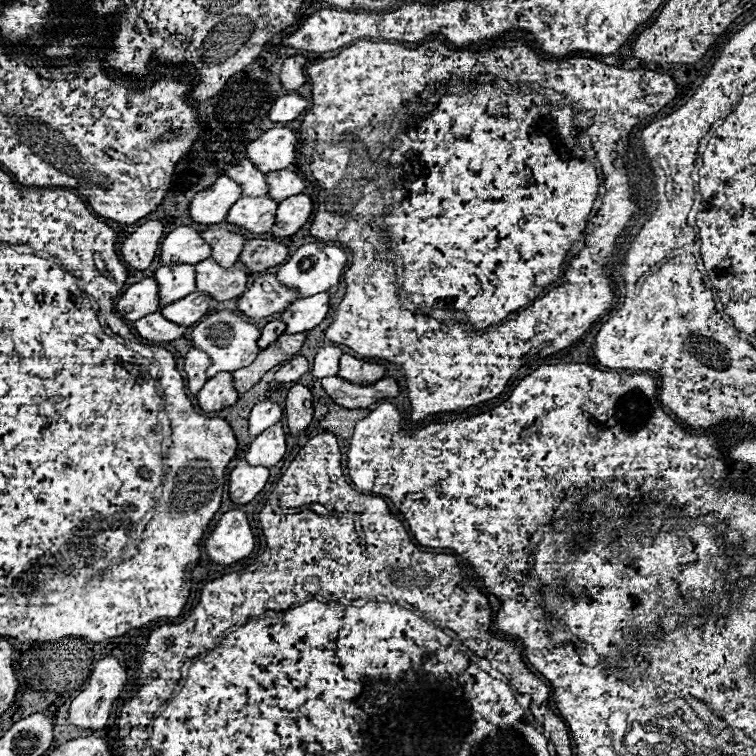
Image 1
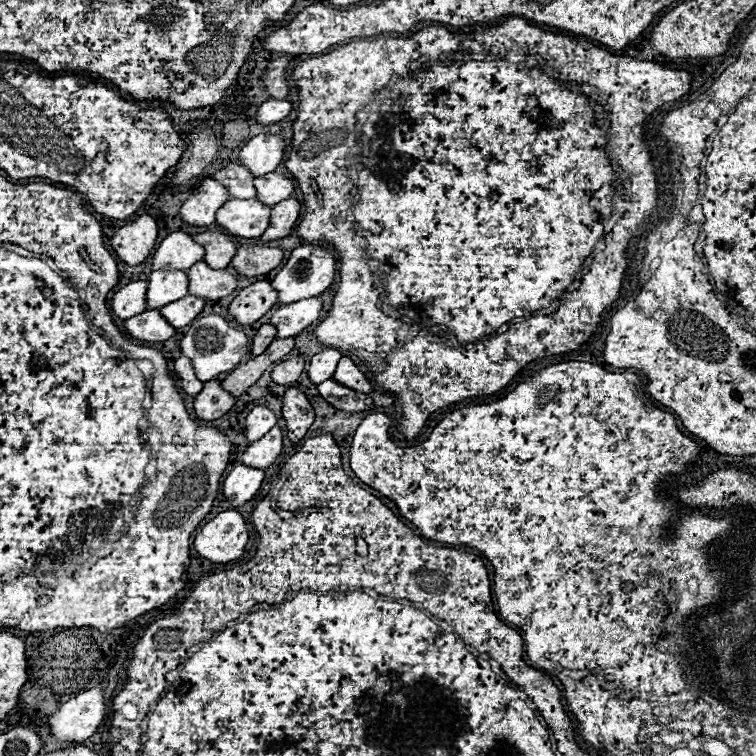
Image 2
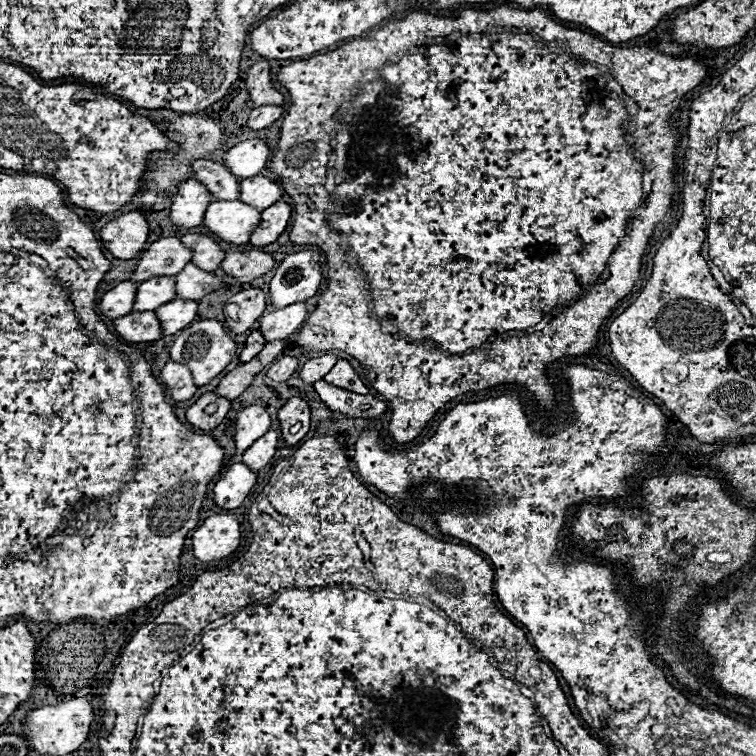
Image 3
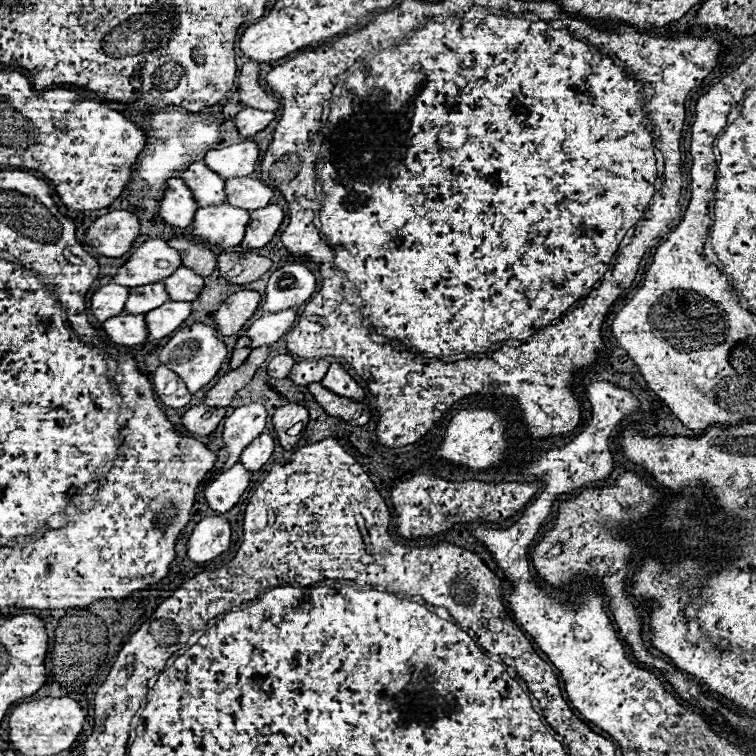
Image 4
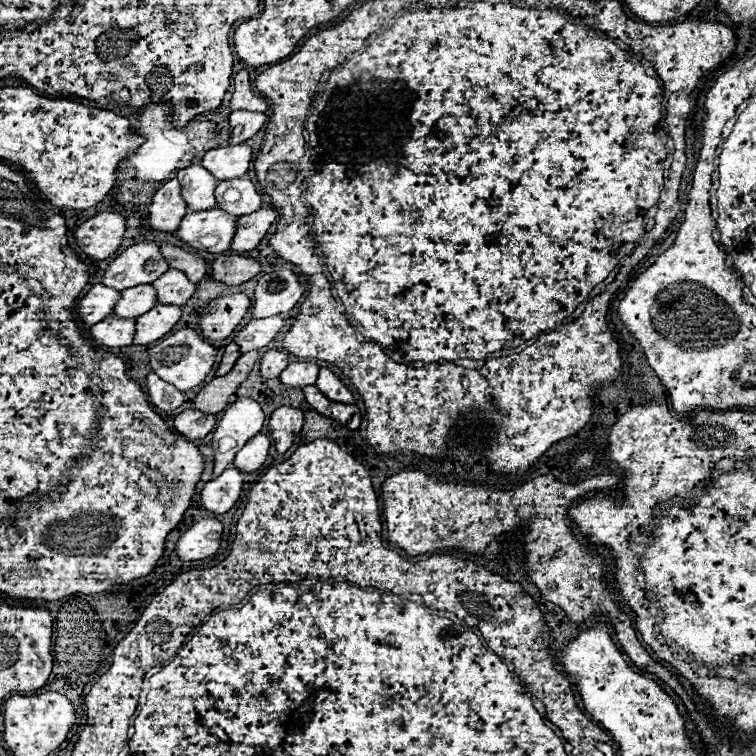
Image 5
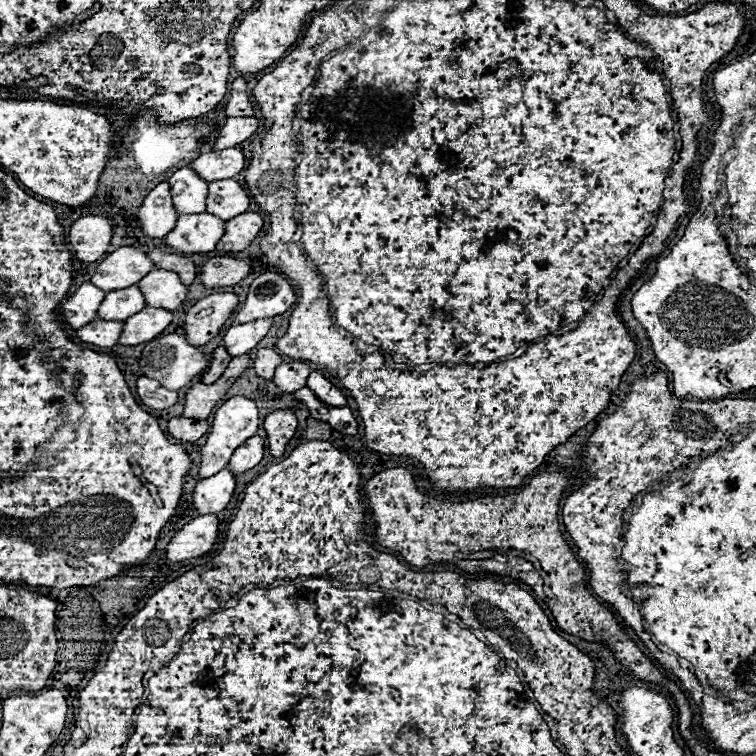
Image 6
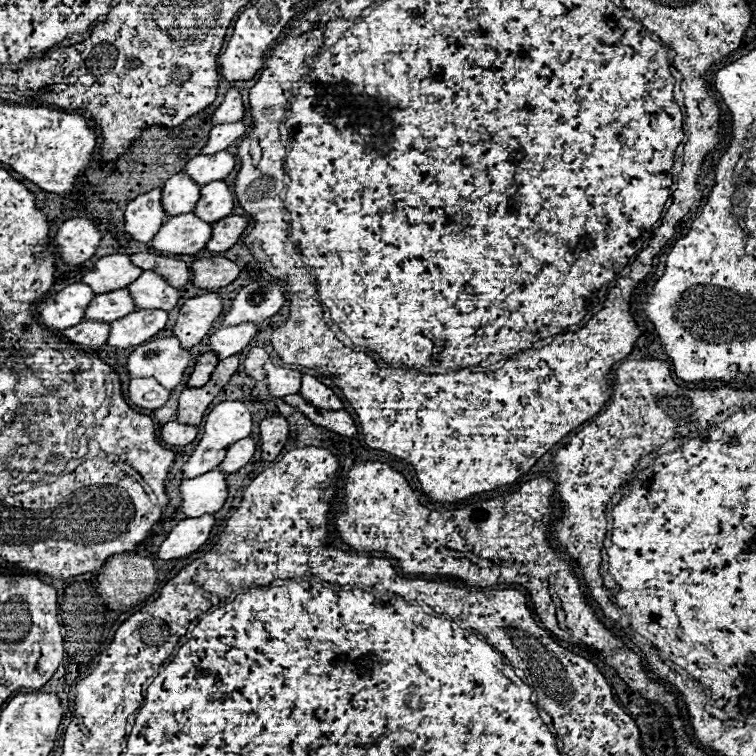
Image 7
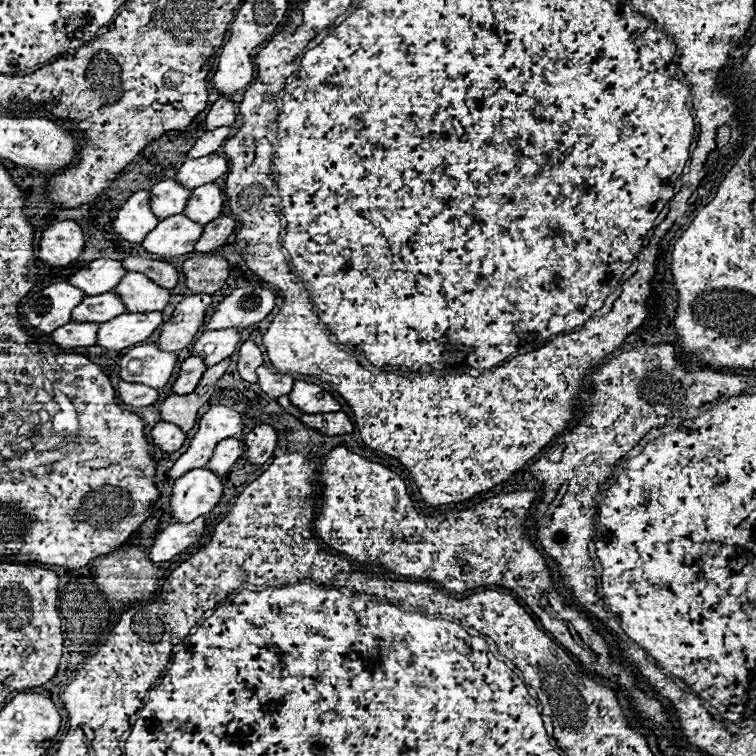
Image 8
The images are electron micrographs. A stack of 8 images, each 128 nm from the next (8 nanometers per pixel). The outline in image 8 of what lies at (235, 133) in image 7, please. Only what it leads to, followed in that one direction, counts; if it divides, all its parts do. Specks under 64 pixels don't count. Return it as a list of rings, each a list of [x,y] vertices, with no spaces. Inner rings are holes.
[[[220,126],[220,128],[214,128],[214,130],[206,132],[202,138],[198,138],[198,142],[194,144],[194,148],[188,152],[188,158],[208,156],[208,154],[216,152],[228,140],[230,132],[232,132],[230,126]]]

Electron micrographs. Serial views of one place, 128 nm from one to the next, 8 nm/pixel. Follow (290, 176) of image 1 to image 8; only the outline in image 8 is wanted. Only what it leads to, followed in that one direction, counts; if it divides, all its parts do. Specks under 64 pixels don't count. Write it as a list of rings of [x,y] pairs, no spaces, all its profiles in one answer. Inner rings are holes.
[[[204,184],[192,190],[184,214],[198,224],[208,224],[212,218],[218,218],[224,206],[224,194],[218,184]]]

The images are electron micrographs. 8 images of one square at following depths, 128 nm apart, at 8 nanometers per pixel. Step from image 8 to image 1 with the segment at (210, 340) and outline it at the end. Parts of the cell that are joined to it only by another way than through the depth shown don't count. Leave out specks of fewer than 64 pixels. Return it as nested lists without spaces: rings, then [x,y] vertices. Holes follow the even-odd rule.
[[[328,292],[296,300],[288,310],[282,312],[282,320],[288,324],[286,332],[308,332],[316,328],[326,318],[328,308],[330,308]]]

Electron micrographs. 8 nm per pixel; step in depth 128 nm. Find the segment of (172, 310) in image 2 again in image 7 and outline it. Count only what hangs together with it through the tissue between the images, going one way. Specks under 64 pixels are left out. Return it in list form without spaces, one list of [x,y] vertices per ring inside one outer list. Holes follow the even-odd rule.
[[[136,310],[112,322],[108,344],[116,348],[130,348],[148,342],[166,324],[168,312],[164,310]]]

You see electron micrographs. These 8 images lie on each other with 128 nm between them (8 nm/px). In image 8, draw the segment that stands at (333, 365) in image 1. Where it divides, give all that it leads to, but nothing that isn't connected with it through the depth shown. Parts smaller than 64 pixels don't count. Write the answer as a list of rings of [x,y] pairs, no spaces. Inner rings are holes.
[[[260,366],[256,370],[256,374],[258,374],[258,384],[260,384],[262,392],[266,392],[268,396],[278,398],[278,396],[284,396],[284,394],[292,392],[292,384],[294,384],[292,376],[274,372],[268,366]]]

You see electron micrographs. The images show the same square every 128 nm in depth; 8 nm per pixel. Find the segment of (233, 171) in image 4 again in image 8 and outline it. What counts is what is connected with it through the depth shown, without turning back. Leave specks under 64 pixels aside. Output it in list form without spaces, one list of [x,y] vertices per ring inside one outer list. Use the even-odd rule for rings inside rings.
[[[210,154],[202,158],[188,158],[178,170],[176,180],[180,180],[180,184],[192,190],[200,188],[200,184],[216,182],[226,172],[228,172],[228,160],[220,154]]]

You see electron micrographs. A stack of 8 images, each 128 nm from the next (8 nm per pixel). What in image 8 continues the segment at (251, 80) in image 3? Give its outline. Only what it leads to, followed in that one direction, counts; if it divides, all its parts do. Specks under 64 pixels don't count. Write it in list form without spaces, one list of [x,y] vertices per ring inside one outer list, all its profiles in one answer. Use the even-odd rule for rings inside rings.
[[[218,98],[208,116],[206,116],[206,130],[212,130],[212,128],[220,128],[220,124],[228,124],[232,126],[236,122],[236,106],[230,98]]]

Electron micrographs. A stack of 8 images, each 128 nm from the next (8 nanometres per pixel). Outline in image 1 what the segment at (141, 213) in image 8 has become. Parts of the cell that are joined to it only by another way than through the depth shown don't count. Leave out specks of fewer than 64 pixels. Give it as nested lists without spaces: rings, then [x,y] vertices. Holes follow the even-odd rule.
[[[220,176],[212,186],[198,192],[190,202],[190,216],[198,224],[220,224],[228,216],[232,204],[240,200],[242,188],[228,176]]]

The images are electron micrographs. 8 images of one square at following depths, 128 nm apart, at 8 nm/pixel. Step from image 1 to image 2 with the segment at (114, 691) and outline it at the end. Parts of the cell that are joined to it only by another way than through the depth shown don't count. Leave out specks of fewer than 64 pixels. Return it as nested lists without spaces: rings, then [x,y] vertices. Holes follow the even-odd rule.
[[[96,686],[64,702],[60,710],[50,716],[48,724],[56,740],[80,744],[98,730],[104,714],[104,686]]]

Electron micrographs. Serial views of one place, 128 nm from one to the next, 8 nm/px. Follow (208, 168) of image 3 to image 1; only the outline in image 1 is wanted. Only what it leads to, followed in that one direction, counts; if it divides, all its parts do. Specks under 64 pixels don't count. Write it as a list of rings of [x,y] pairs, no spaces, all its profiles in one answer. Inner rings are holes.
[[[250,158],[240,160],[236,166],[232,166],[226,172],[232,180],[236,180],[242,186],[244,196],[266,196],[268,194],[268,184],[266,184],[266,174],[260,172]]]

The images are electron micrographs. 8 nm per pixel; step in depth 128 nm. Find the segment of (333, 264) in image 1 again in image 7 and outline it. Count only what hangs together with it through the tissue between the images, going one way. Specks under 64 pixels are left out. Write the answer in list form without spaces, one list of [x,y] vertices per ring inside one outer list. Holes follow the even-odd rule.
[[[252,282],[244,286],[234,302],[228,314],[224,316],[224,326],[236,326],[244,322],[264,322],[270,316],[278,314],[284,306],[286,298],[278,284],[274,282]]]

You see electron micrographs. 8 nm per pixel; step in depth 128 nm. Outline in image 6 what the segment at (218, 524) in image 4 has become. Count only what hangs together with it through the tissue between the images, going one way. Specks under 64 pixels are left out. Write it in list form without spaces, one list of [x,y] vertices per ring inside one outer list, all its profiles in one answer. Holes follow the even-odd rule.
[[[204,514],[190,520],[180,532],[170,540],[166,554],[172,562],[182,562],[190,558],[204,556],[212,550],[218,534],[218,518],[214,514]]]

